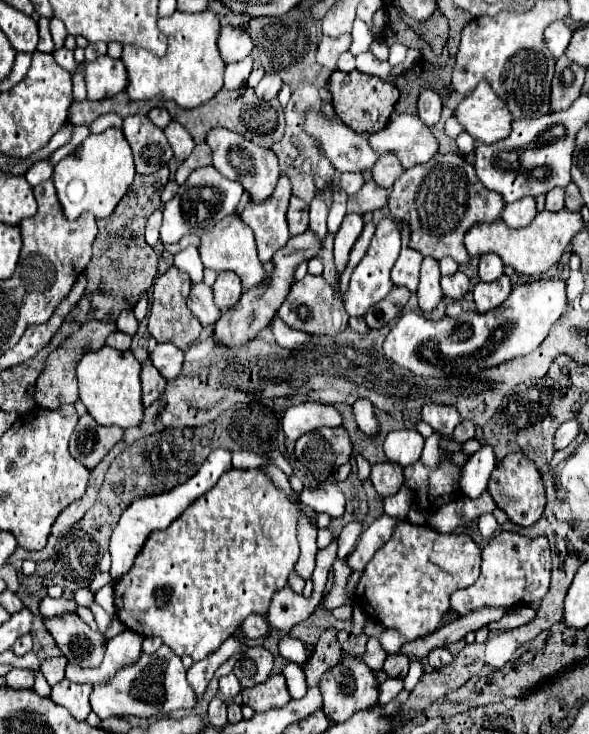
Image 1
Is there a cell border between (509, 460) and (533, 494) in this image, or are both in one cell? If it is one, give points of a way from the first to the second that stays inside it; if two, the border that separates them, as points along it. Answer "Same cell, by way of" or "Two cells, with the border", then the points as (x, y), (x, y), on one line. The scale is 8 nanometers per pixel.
Same cell, by way of (533, 493)

